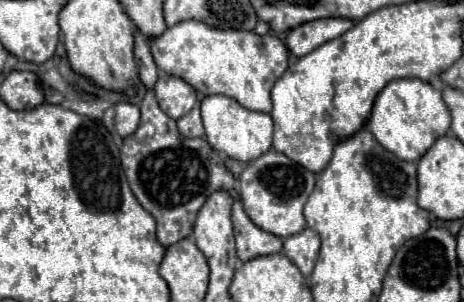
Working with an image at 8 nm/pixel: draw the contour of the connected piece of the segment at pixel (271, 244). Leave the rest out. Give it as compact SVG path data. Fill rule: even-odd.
M235 199L233 203L233 229L237 239L237 257L239 261L251 261L261 255L281 253L281 239L259 229L243 211L241 201Z

